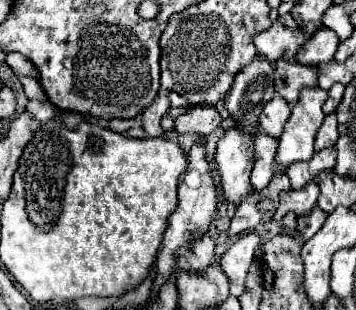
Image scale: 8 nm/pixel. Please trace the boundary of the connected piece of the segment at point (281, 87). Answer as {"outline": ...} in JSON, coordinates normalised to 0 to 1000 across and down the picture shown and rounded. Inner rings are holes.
{"outline":[[[795,200],[772,206],[772,297],[795,310],[812,335],[840,323],[846,284],[890,277],[890,219],[885,213],[846,213],[834,200]]]}

